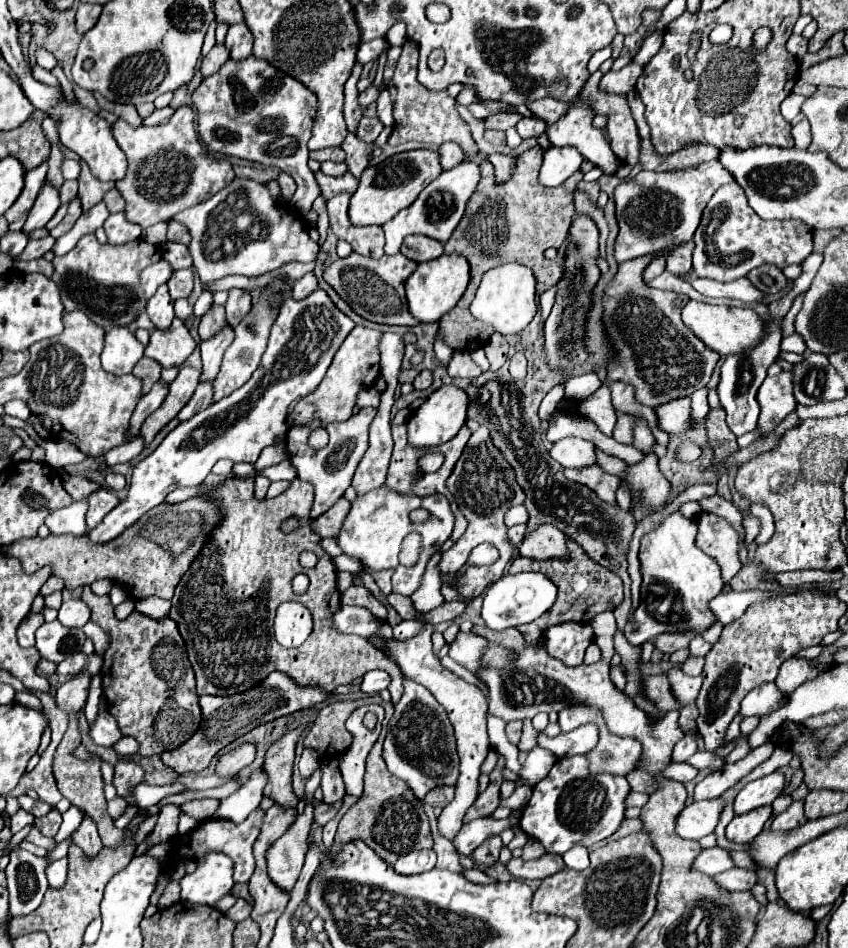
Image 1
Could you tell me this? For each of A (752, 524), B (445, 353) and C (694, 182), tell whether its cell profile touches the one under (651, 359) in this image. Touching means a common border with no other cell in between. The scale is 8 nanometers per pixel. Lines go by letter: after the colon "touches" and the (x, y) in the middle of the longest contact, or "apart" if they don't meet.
A: apart
B: apart
C: touches (648, 253)

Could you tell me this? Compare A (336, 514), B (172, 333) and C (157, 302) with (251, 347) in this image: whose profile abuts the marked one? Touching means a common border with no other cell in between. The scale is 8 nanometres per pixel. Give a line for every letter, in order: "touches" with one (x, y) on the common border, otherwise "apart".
A: apart
B: apart
C: apart

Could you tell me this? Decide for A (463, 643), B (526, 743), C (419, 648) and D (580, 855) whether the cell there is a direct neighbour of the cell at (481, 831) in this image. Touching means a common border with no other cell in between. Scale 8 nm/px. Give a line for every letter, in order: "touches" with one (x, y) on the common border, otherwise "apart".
A: apart
B: apart
C: touches (457, 833)
D: apart

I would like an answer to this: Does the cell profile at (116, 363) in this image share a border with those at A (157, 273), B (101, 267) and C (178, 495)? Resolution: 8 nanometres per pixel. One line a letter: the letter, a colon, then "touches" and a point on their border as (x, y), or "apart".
A: apart
B: touches (119, 324)
C: apart

